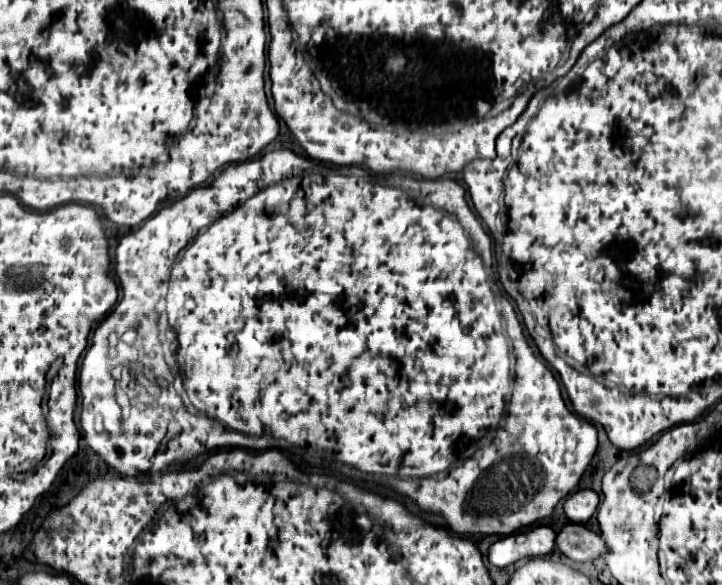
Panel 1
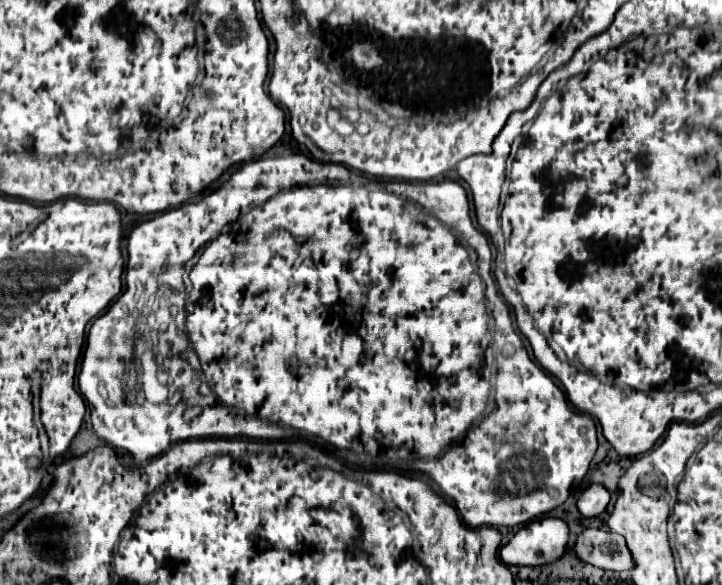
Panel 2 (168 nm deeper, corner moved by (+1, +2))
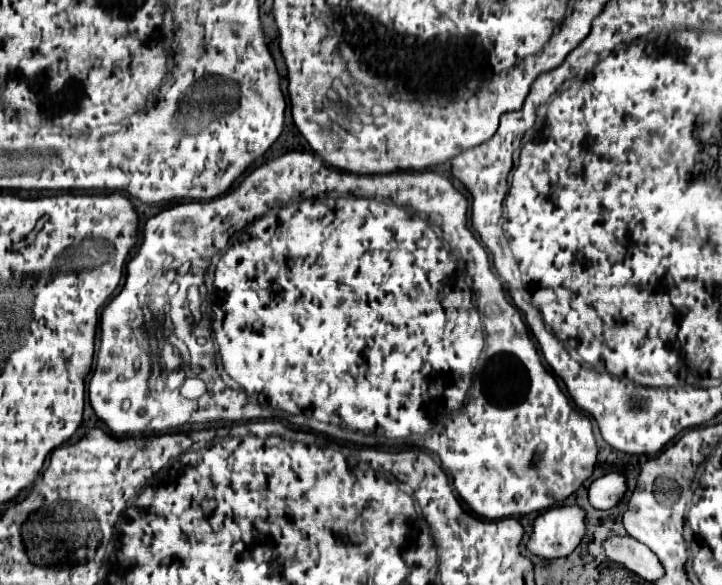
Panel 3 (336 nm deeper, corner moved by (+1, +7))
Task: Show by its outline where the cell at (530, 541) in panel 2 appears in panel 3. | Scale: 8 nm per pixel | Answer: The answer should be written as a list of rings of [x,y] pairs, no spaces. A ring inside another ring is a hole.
[[[578,505],[550,507],[532,525],[526,551],[544,559],[570,555],[584,537],[584,511]]]

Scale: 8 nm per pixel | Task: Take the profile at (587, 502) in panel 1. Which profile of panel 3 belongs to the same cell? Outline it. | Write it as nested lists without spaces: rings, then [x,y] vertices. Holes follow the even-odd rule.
[[[608,473],[596,481],[592,481],[588,489],[588,499],[594,509],[610,509],[614,507],[626,491],[626,479],[620,473]]]

